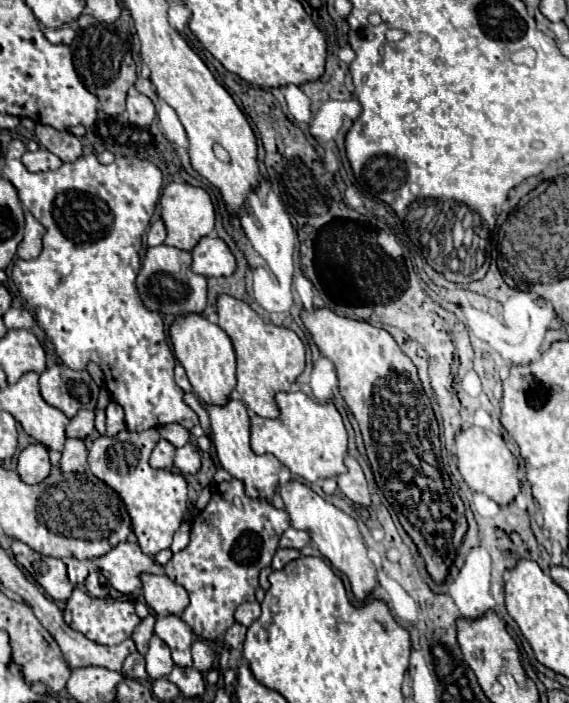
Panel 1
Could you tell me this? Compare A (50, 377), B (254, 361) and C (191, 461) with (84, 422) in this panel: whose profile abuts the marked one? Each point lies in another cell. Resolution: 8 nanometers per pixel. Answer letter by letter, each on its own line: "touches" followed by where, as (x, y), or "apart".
A: touches (81, 408)
B: apart
C: apart

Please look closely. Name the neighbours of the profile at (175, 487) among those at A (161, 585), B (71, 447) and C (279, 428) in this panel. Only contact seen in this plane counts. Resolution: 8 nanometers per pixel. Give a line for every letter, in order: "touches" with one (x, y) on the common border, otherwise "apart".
A: apart
B: touches (87, 461)
C: apart

